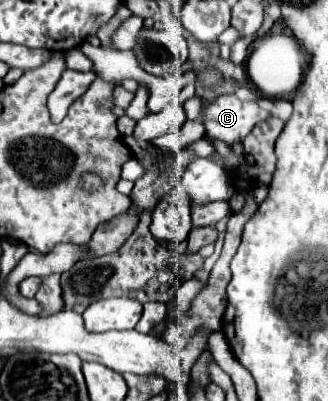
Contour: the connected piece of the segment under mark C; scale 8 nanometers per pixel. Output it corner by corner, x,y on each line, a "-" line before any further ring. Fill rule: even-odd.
223,94
203,108
199,120
203,122
207,136
231,144
243,140
253,126
269,114
271,112
257,102
243,102
235,94

